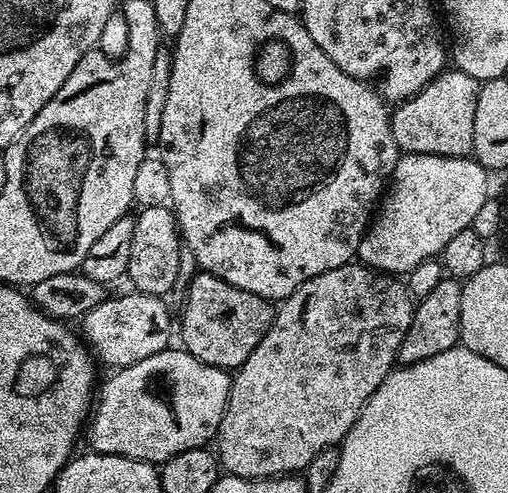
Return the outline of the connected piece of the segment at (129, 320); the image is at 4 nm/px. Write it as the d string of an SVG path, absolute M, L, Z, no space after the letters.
M132 290L131 295L109 297L83 316L81 320L82 338L93 352L94 358L107 369L118 369L137 365L153 353L161 353L172 346L171 311L157 295L142 295Z

